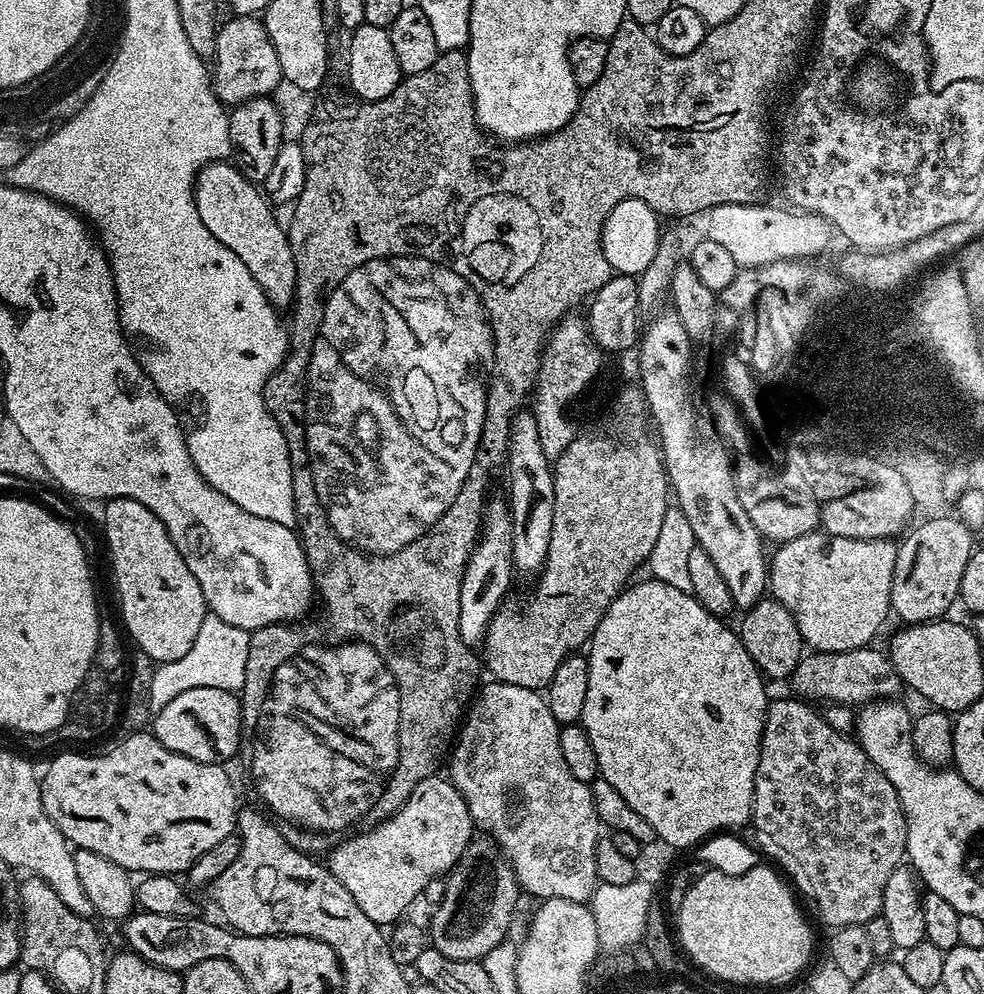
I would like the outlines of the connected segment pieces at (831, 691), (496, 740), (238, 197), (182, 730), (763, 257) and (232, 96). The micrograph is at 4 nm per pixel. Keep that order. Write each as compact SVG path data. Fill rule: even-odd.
M876 646L855 648L845 652L817 652L805 655L790 677L790 685L797 697L808 702L831 702L849 706L863 706L874 700L899 697L902 681L891 659Z
M491 683L475 693L466 712L466 723L454 741L450 752L452 785L462 794L475 827L487 833L503 850L504 857L512 864L516 881L527 895L529 892L540 896L541 901L550 898L591 901L598 883L594 850L602 839L602 825L594 810L591 787L570 774L570 766L562 758L562 726L550 714L547 699L535 688Z
M213 162L207 164L196 175L196 209L198 218L202 218L202 226L206 226L206 230L210 230L210 234L214 234L214 238L218 238L222 246L226 246L226 250L234 250L234 254L238 254L238 258L246 262L246 270L254 274L254 282L262 286L262 290L268 296L268 301L278 310L291 309L296 299L294 254L288 241L285 225L276 221L276 216L271 212L273 209L265 193L253 181L247 180L235 163Z
M209 686L188 689L156 710L152 717L151 735L174 754L223 765L228 762L224 760L240 752L240 698L235 692L210 689Z
M728 203L709 209L707 239L721 243L736 264L742 268L751 268L782 260L801 260L806 256L824 249L829 240L830 226L822 218L814 219L797 214L795 211L774 206Z
M259 15L232 16L219 25L214 63L210 68L212 91L225 106L245 104L259 96L271 97L282 79L278 53Z

